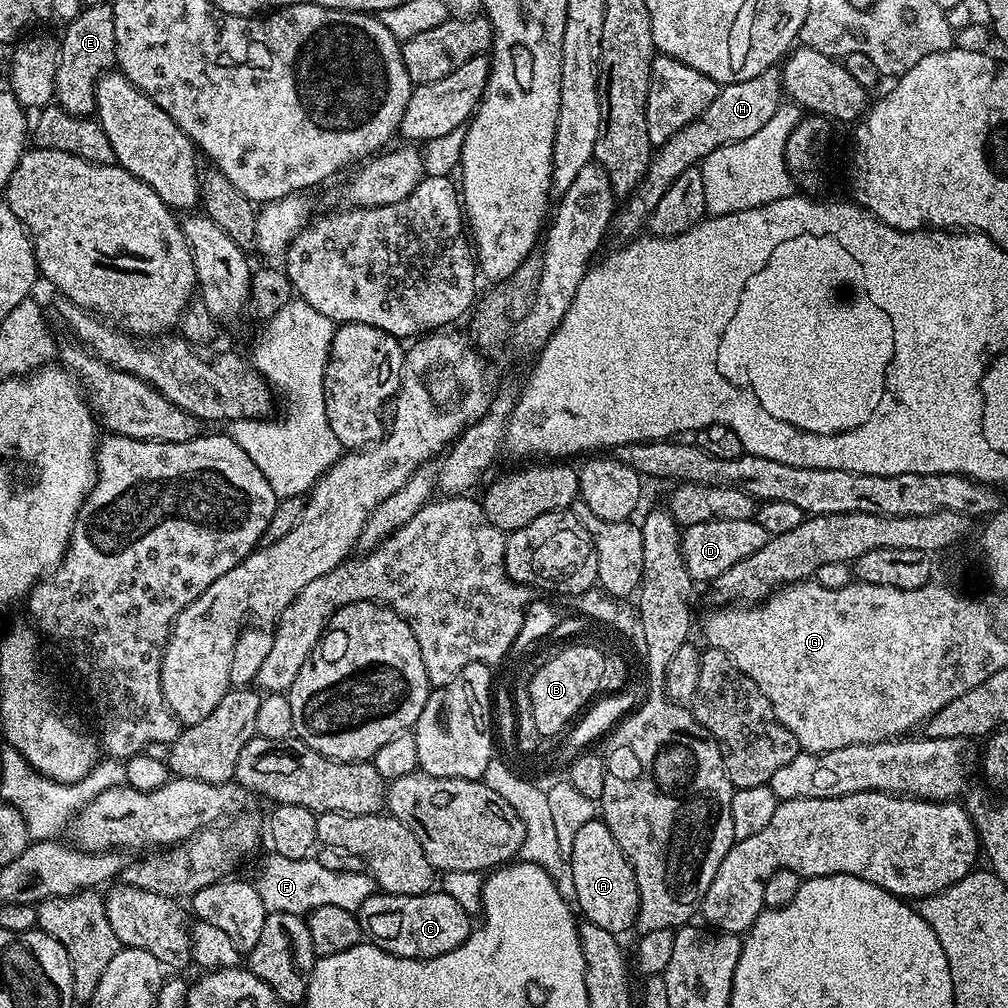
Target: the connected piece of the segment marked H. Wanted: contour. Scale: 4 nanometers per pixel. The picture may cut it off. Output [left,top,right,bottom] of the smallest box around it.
[614,70,782,238]

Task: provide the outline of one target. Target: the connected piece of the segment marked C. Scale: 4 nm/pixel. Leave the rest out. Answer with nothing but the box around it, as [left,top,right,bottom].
[358,890,474,960]

